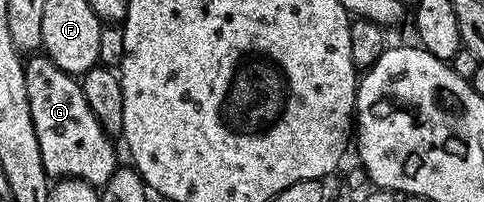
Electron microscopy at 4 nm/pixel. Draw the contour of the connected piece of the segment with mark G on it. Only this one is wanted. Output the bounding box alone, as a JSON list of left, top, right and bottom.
[24,54,120,186]

